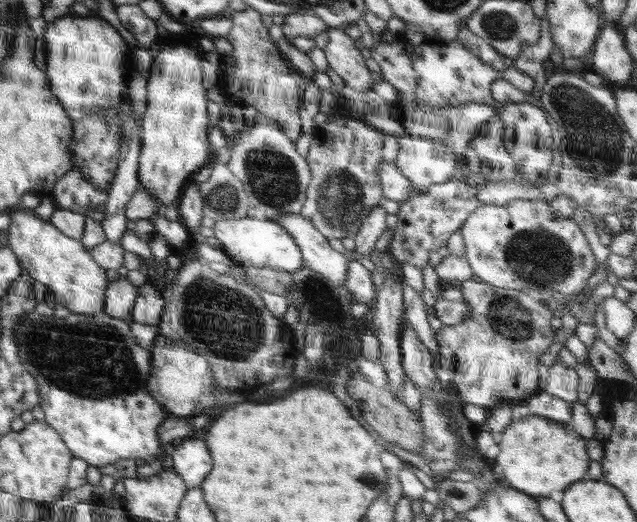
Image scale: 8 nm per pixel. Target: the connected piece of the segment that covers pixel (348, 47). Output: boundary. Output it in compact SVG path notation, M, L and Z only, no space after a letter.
M329 27L329 41L323 48L329 67L344 81L345 85L356 92L366 92L372 89L373 79L366 60L362 57L361 48L355 45L342 28Z

